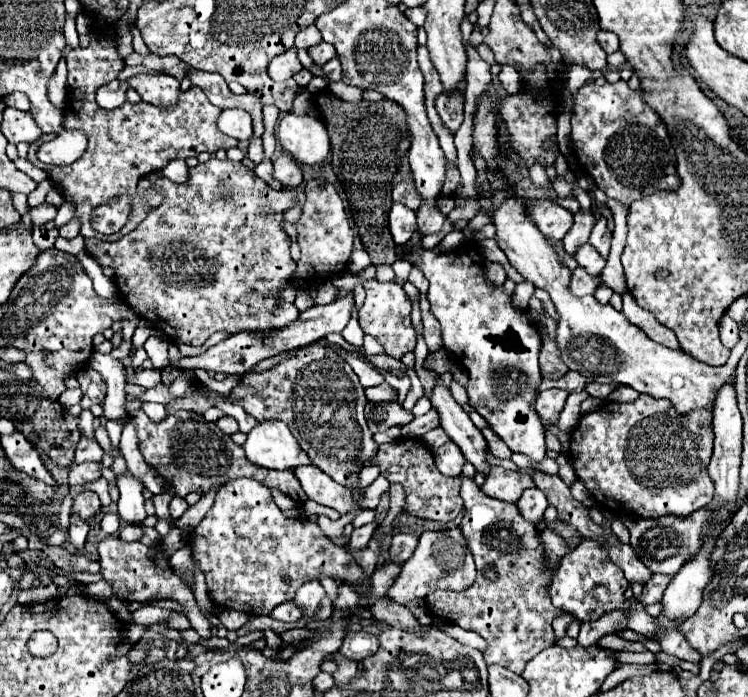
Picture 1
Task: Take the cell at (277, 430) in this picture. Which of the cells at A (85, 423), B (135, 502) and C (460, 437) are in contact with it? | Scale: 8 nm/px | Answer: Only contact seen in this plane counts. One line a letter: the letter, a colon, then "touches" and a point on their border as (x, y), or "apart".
A: apart
B: apart
C: apart

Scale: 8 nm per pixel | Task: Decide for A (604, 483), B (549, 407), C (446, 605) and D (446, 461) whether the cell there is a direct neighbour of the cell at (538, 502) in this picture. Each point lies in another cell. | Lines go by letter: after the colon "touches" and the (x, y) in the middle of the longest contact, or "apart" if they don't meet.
A: apart
B: apart
C: touches (522, 515)
D: apart

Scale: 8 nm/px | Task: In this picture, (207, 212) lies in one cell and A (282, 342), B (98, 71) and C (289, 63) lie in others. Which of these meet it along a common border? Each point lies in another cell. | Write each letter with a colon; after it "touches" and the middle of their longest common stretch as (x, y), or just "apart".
A: touches (269, 330)
B: touches (121, 236)
C: apart

